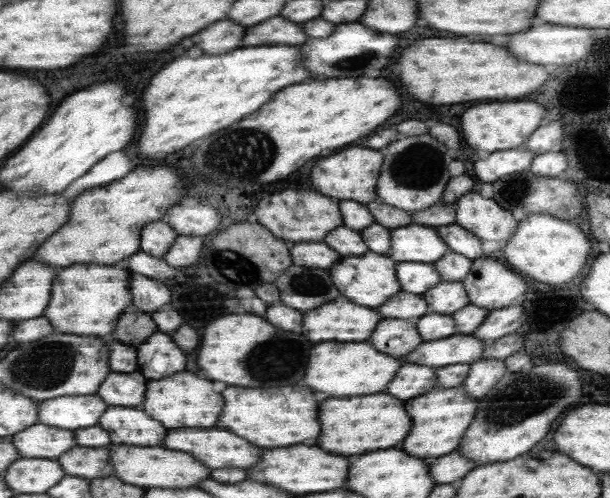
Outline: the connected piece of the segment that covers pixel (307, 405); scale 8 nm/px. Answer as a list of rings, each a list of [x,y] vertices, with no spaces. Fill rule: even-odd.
[[[227,387],[221,395],[225,395],[225,411],[221,411],[221,427],[227,431],[233,431],[235,435],[241,435],[243,439],[249,439],[249,443],[257,447],[289,447],[289,445],[315,445],[319,437],[319,421],[317,421],[317,399],[307,387],[269,387],[269,389],[249,389],[249,387]]]

